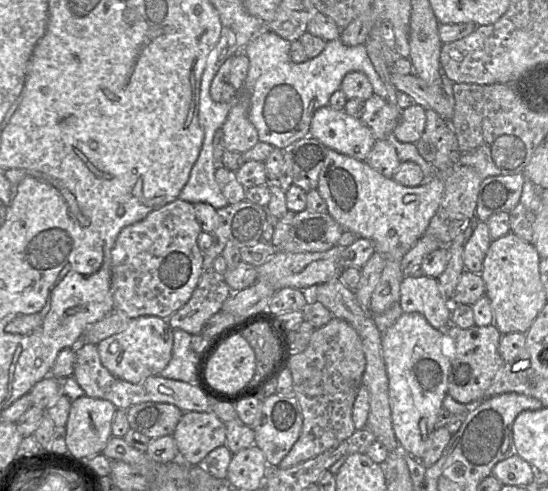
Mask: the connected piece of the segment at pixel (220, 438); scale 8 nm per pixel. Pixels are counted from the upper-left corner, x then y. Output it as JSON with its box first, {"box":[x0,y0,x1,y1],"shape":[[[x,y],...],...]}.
{"box":[173,412,226,464],"shape":[[[183,412],[173,433],[180,459],[203,464],[205,457],[226,442],[226,425],[212,412]]]}

